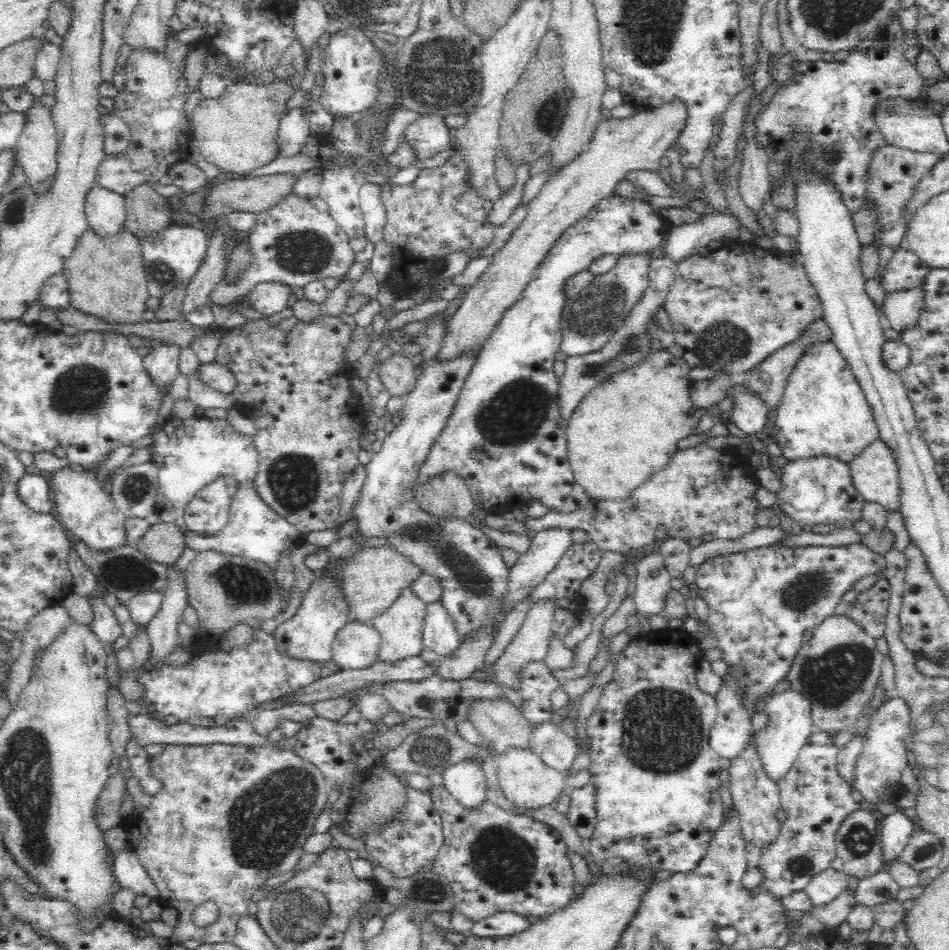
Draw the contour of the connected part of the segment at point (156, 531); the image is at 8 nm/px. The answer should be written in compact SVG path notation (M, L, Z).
M160 520L159 523L150 525L135 545L148 561L170 566L176 563L186 548L185 533L176 523Z

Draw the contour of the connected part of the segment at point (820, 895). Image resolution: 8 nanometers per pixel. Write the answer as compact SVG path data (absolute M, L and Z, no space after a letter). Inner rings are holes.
M831 866L814 874L803 888L813 906L820 906L834 900L842 891L848 889L849 876L842 870Z

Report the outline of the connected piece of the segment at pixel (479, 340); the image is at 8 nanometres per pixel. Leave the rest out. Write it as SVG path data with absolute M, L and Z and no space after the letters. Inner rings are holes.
M680 99L672 100L660 107L636 112L635 115L625 119L602 119L587 147L586 152L580 154L576 160L567 164L557 172L540 189L538 196L529 200L526 204L528 210L525 220L512 232L504 246L491 257L490 264L474 284L465 292L462 302L456 309L451 319L447 322L447 331L442 343L442 350L437 356L440 359L450 359L462 355L474 344L483 344L494 330L494 326L507 308L510 308L522 294L526 285L532 280L534 270L546 258L554 243L562 236L562 233L588 216L599 200L608 198L616 190L617 184L624 180L627 172L633 170L648 170L658 172L660 159L665 156L670 146L680 137L682 130L688 122L688 107Z

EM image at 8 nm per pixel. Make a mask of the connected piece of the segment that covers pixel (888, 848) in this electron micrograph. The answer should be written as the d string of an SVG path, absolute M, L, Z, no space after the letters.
M901 809L885 815L880 822L879 834L883 842L883 862L885 864L897 860L909 838L915 833L912 820Z

